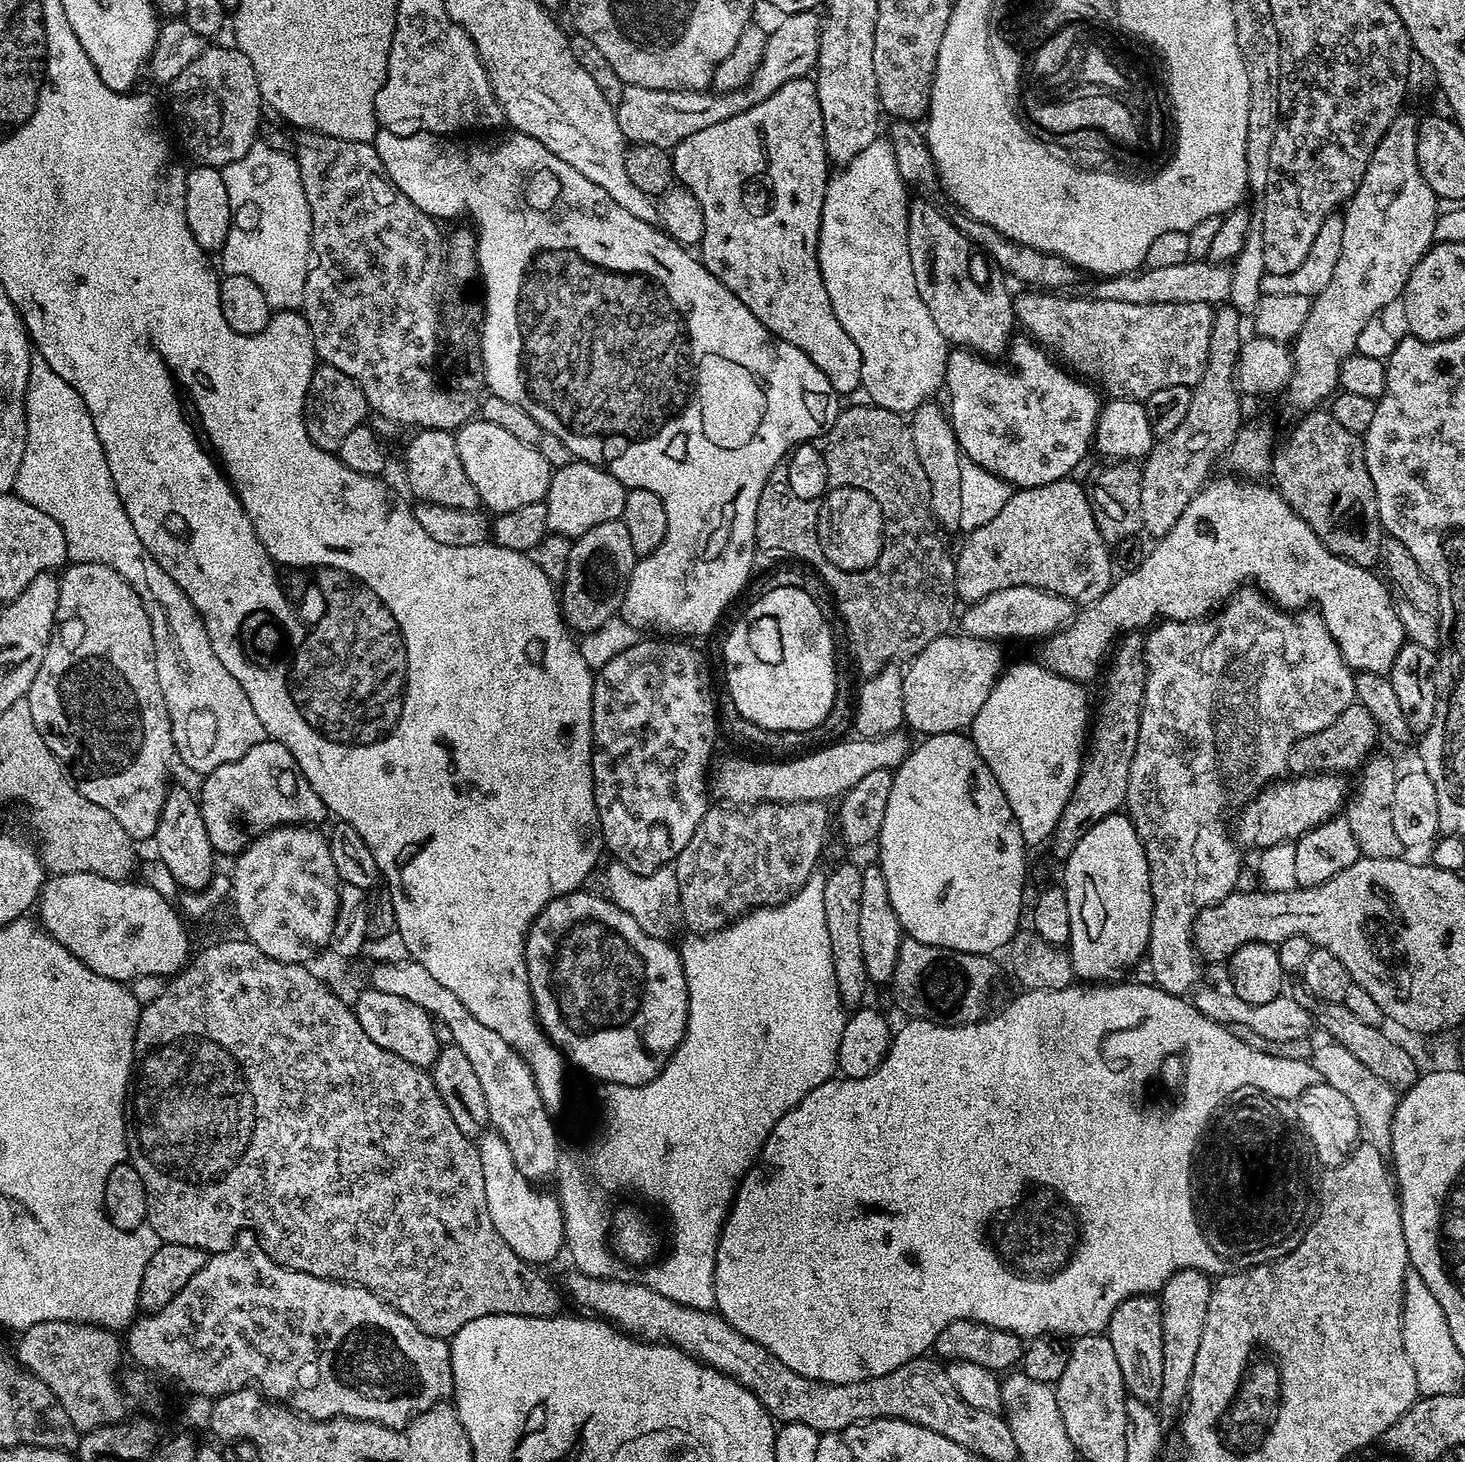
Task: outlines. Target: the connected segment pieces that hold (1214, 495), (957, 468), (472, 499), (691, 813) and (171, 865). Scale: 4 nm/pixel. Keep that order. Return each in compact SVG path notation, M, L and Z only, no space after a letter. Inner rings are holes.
M1213 479L1207 486L1201 488L1190 502L1190 506L1182 510L1182 518L1178 518L1178 522L1174 522L1169 532L1153 543L1156 544L1153 548L1151 545L1138 570L1123 573L1095 602L1081 607L1084 609L1081 612L1079 609L1075 613L1072 623L1067 628L1047 637L1043 641L1044 667L1065 676L1068 680L1077 682L1092 680L1096 675L1097 677L1101 675L1100 659L1107 654L1112 639L1114 644L1121 633L1127 634L1143 629L1143 624L1151 625L1152 616L1177 622L1203 621L1204 615L1212 607L1215 609L1241 586L1254 582L1255 587L1267 594L1273 604L1285 610L1304 610L1309 606L1315 606L1318 615L1326 622L1330 634L1336 639L1338 650L1349 668L1357 673L1391 673L1394 658L1404 647L1406 637L1389 585L1383 579L1380 581L1375 576L1375 571L1360 568L1326 550L1326 546L1322 546L1314 530L1310 530L1308 523L1280 497L1275 487L1263 488L1260 485L1263 483L1260 482L1235 479Z
M936 402L918 406L910 416L910 427L914 438L914 454L926 470L926 482L930 482L930 510L939 527L959 529L962 518L962 453L960 443L952 429L951 419L943 407Z
M426 428L415 435L404 452L404 476L408 479L409 490L417 496L415 499L454 510L477 511L481 507L478 490L474 490L474 482L470 482L462 467L462 458L458 458L455 435L442 428Z
M660 638L664 640L637 639L634 646L622 650L622 654L614 654L606 666L598 669L592 685L592 789L594 802L600 819L600 834L604 838L604 848L612 851L615 863L624 864L638 874L650 874L654 870L671 865L676 855L690 842L690 838L698 835L698 829L710 801L704 791L710 788L710 768L712 751L718 739L717 701L712 694L712 684L708 681L708 672L704 669L704 660L691 648L691 643L681 642L676 638Z
M179 786L169 787L156 827L155 844L155 855L162 862L166 862L170 874L174 874L181 889L189 888L189 893L197 894L211 882L214 873L214 849L206 834L206 822L200 813L200 801L193 792Z

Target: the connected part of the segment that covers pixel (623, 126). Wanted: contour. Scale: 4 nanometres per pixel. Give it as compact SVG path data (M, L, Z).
M808 11L803 18L797 17L784 27L774 30L769 35L766 54L758 70L752 75L752 81L736 92L671 92L627 85L622 94L622 102L615 105L618 126L625 141L671 150L686 138L690 138L690 134L698 134L698 130L706 130L706 126L726 122L726 118L734 118L748 108L753 108L758 102L770 98L770 94L777 92L787 80L807 77L817 67L820 58L822 20L816 15L815 11Z

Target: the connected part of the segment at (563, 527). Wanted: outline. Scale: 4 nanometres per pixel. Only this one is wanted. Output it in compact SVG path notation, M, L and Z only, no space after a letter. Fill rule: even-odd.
M573 462L555 469L546 497L546 522L549 533L575 538L586 534L598 522L610 522L624 515L626 489L609 472L592 464Z

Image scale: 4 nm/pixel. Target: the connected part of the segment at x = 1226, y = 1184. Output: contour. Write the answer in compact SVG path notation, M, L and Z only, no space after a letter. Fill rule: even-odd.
M1100 982L1095 986L1069 986L1053 992L1037 988L1024 990L1021 991L1021 996L1014 997L997 1016L988 1016L973 1024L949 1026L935 1019L905 1019L905 1024L895 1029L892 1047L888 1049L884 1060L869 1076L853 1080L833 1078L810 1090L810 1094L806 1094L806 1098L802 1098L802 1102L793 1106L774 1126L774 1130L768 1135L768 1141L764 1143L764 1149L756 1158L755 1165L748 1169L748 1175L744 1177L736 1197L732 1200L732 1207L727 1220L724 1221L724 1229L720 1232L720 1241L716 1247L711 1295L715 1311L724 1317L727 1324L734 1326L734 1330L758 1342L767 1352L774 1354L778 1362L790 1366L790 1370L822 1384L849 1384L890 1374L890 1370L896 1370L906 1362L923 1357L927 1353L924 1351L935 1345L942 1330L956 1320L976 1320L978 1323L1012 1332L1021 1338L1049 1334L1060 1338L1079 1338L1103 1333L1121 1302L1137 1294L1159 1293L1174 1273L1187 1268L1200 1268L1202 1262L1198 1256L1198 1241L1208 1246L1205 1255L1210 1260L1218 1256L1226 1270L1232 1272L1245 1272L1247 1268L1273 1264L1274 1261L1286 1258L1296 1251L1296 1247L1308 1237L1309 1228L1313 1227L1314 1207L1312 1208L1312 1184L1308 1181L1310 1152L1306 1147L1304 1130L1300 1127L1296 1102L1292 1098L1282 1099L1280 1092L1286 1086L1287 1060L1252 1050L1238 1038L1234 1038L1225 1025L1215 1024L1213 1020L1203 1016L1195 1003L1188 1001L1187 1004L1184 996L1164 992L1152 982L1128 983Z

